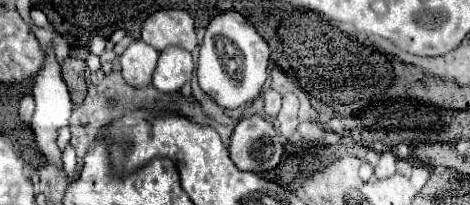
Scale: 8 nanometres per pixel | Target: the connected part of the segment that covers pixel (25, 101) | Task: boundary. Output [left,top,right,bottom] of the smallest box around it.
[20,94,34,122]

